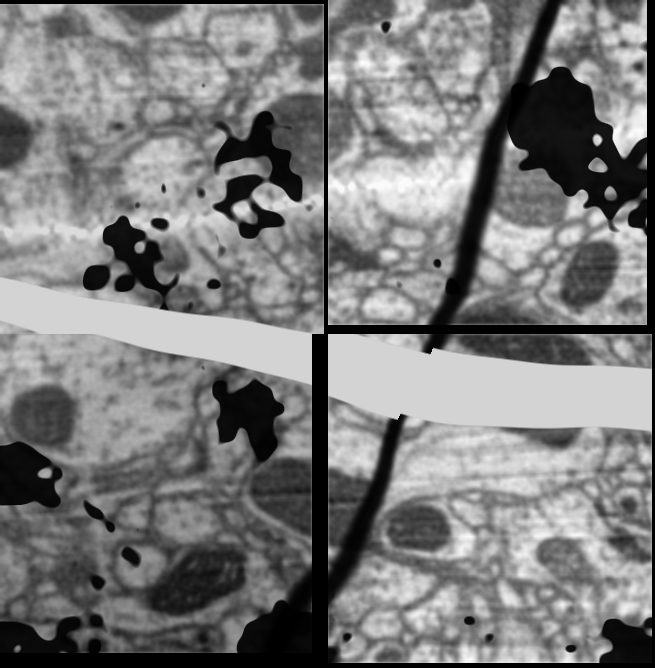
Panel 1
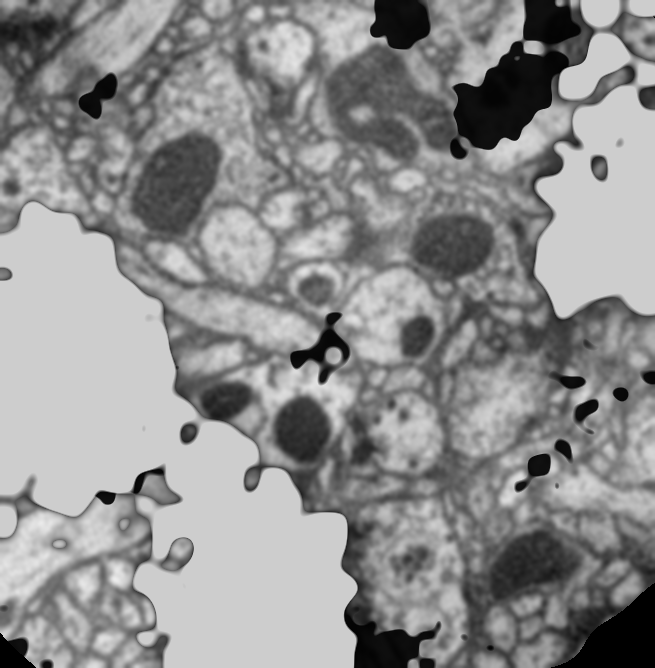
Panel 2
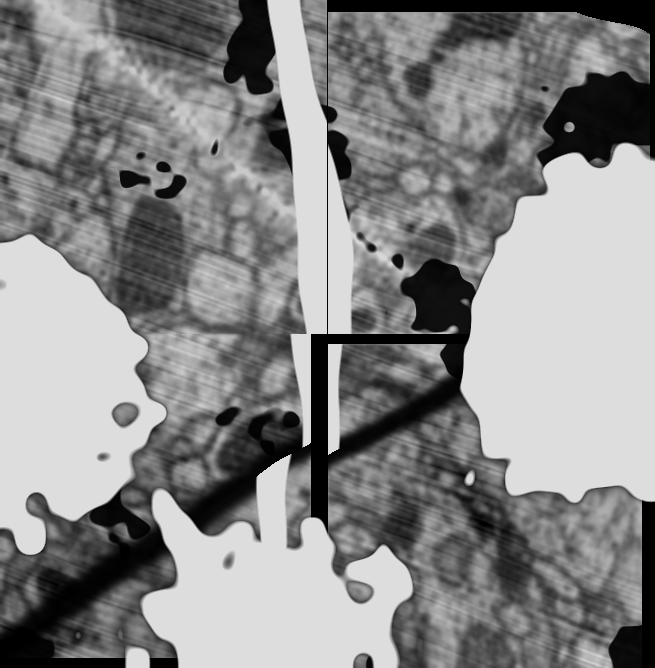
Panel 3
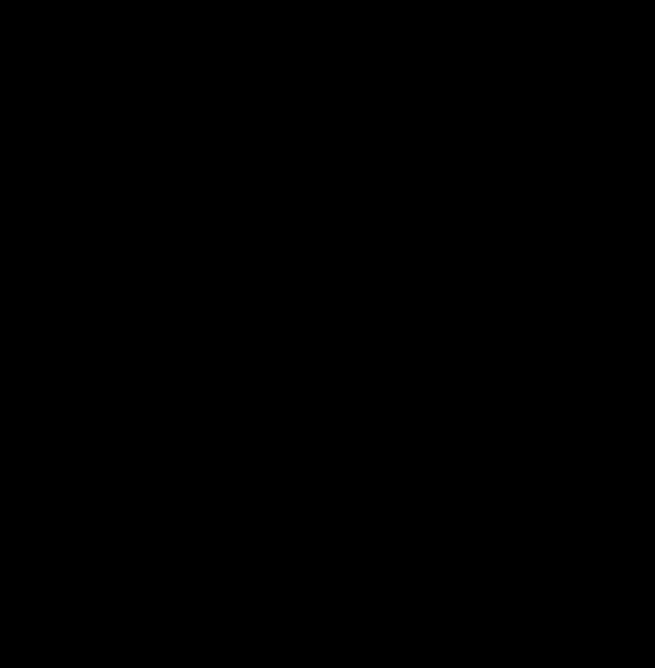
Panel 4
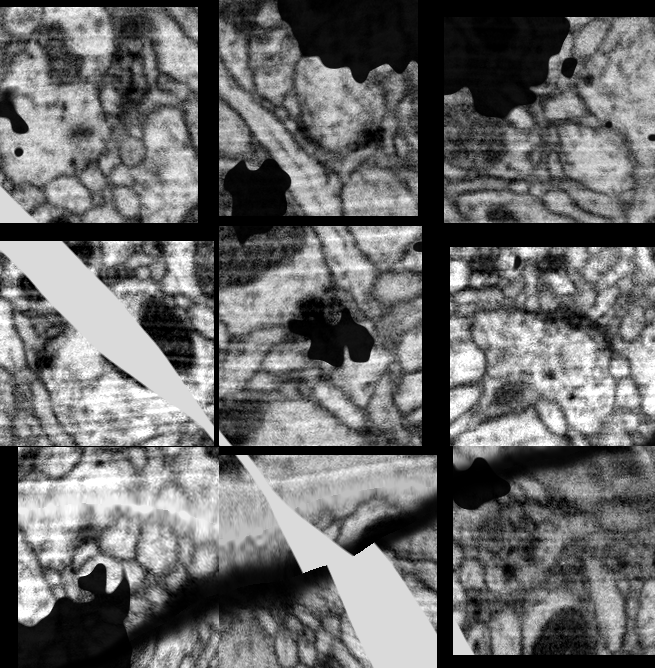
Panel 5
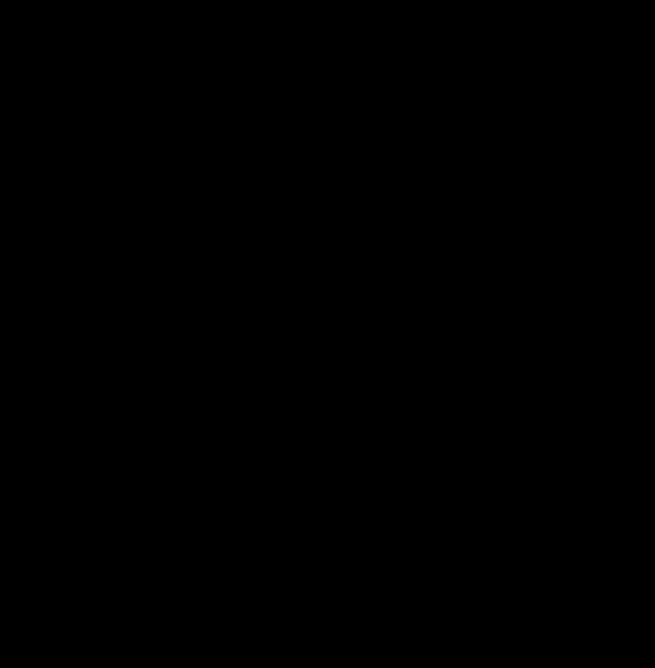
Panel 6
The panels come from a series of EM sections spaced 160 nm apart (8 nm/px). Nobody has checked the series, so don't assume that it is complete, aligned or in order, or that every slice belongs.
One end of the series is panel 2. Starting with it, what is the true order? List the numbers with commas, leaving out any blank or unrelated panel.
2, 3, 5, 1

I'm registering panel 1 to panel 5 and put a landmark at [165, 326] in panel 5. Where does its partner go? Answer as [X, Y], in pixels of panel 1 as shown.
[601, 248]

